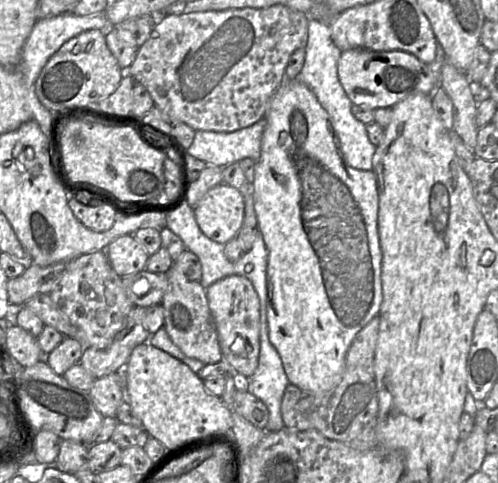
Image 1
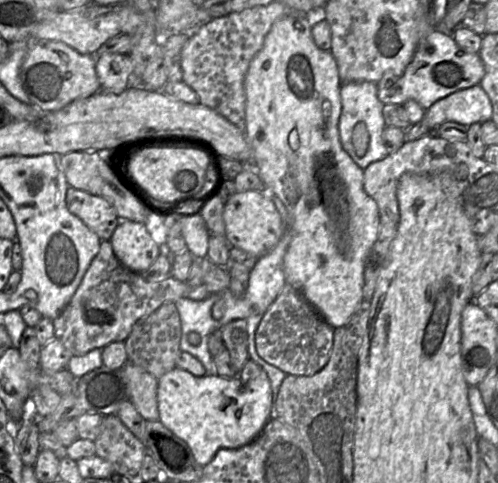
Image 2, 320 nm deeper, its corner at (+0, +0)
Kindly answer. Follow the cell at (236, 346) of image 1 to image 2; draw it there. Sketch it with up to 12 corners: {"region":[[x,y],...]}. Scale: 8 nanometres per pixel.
{"region":[[175,367],[159,421],[201,466],[273,416],[263,368],[243,381]]}

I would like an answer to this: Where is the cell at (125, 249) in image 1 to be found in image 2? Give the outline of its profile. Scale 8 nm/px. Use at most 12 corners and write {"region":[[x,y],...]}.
{"region":[[121,220],[110,242],[119,262],[146,271],[161,253],[144,223]]}

